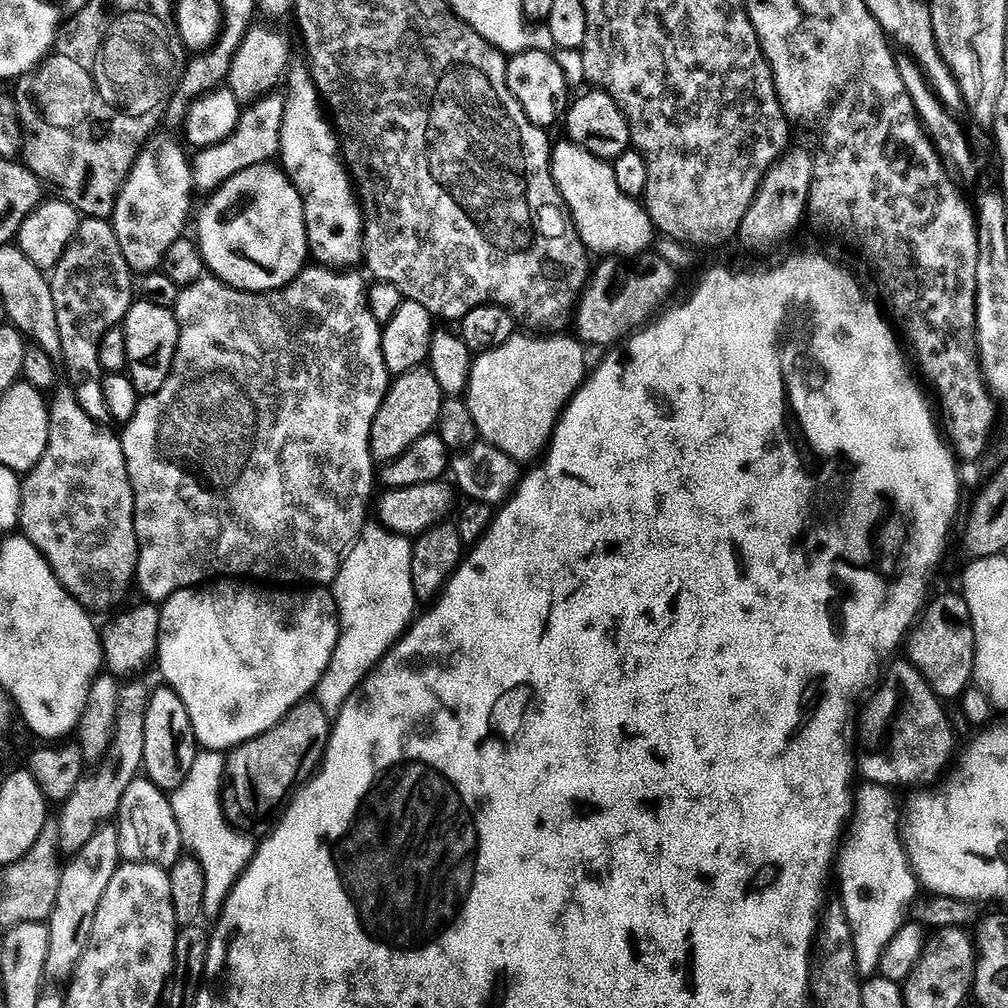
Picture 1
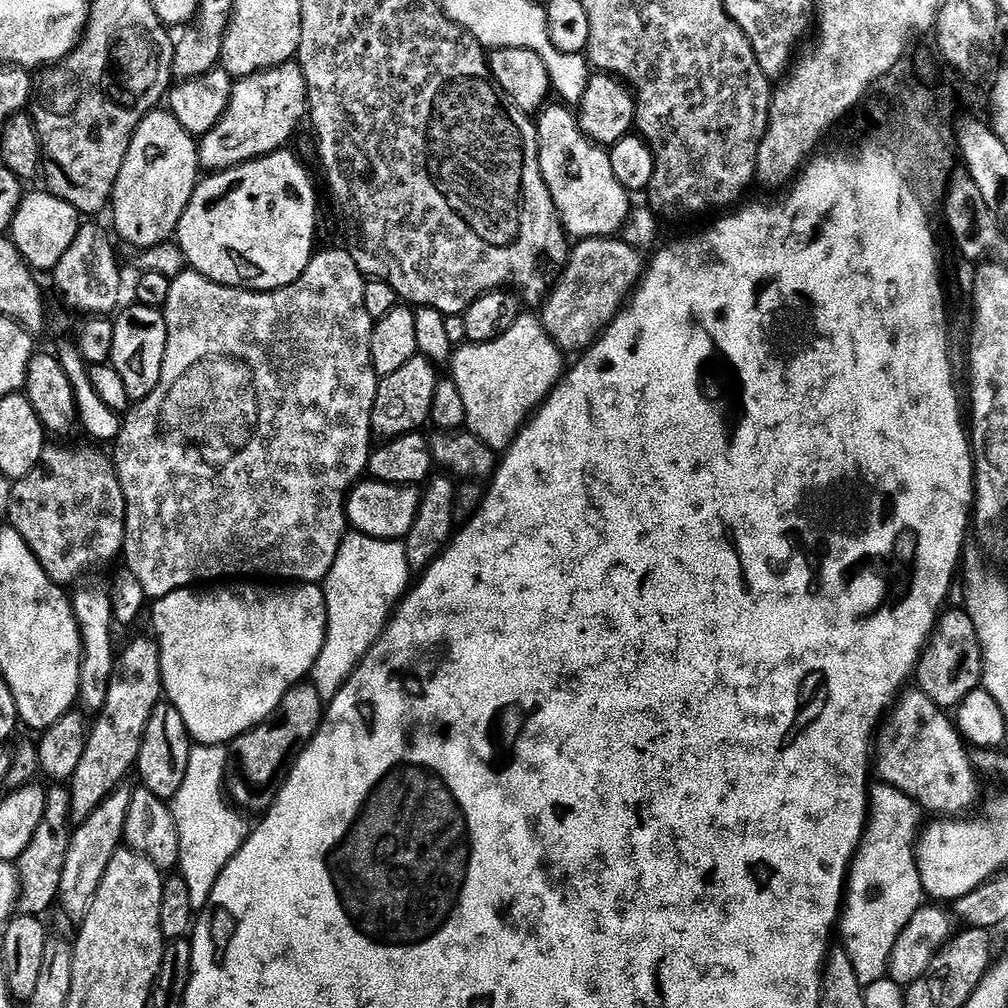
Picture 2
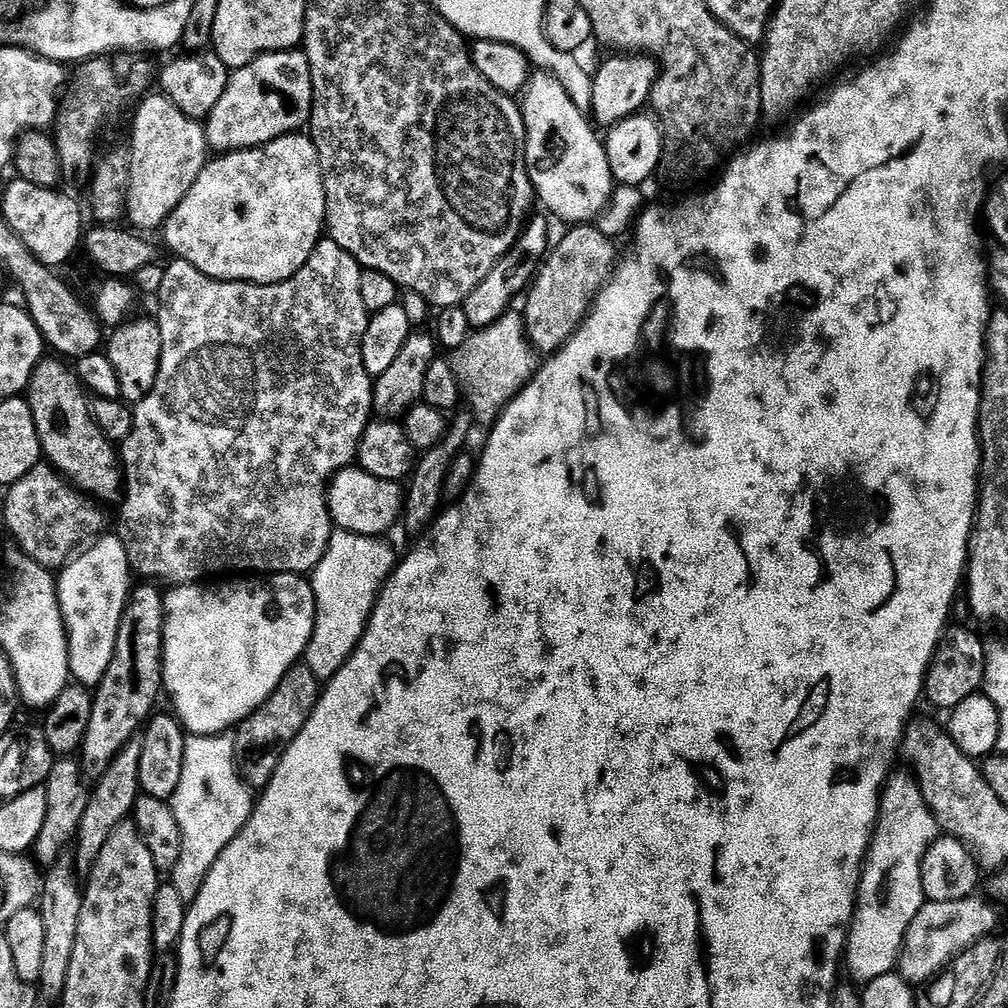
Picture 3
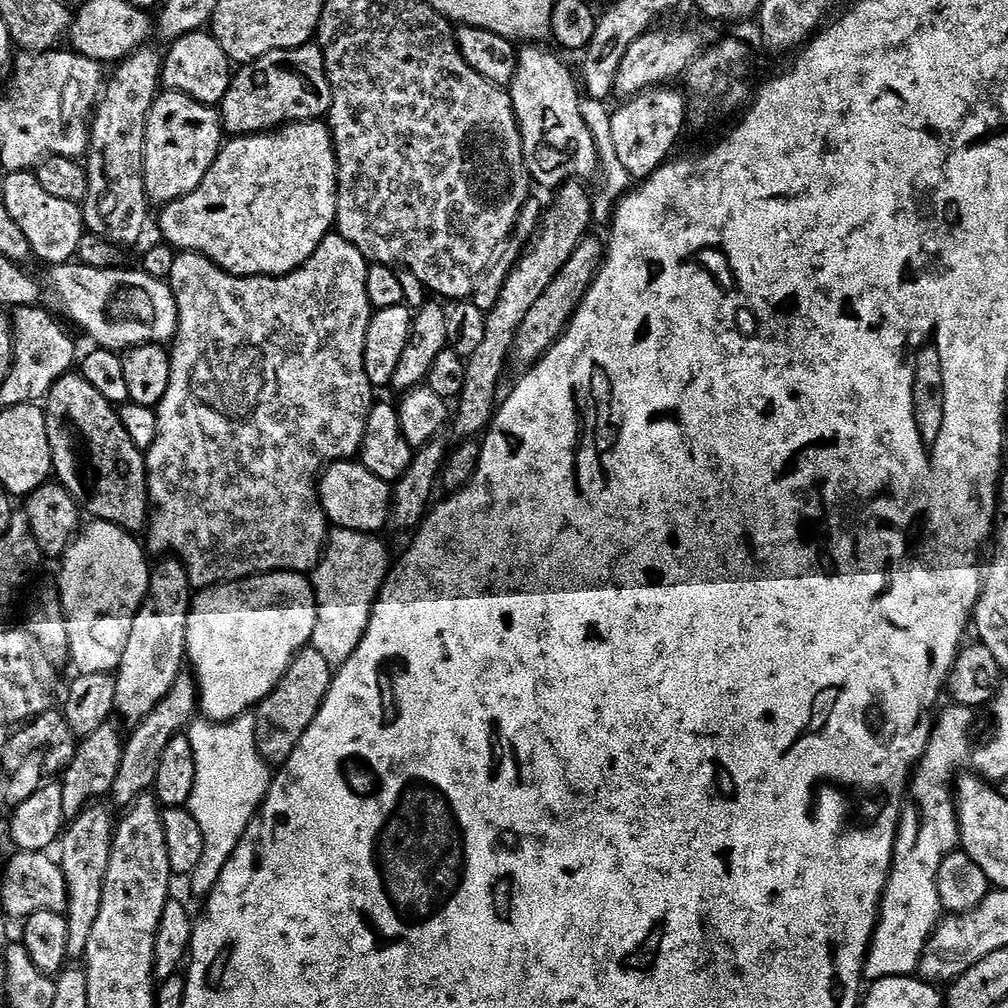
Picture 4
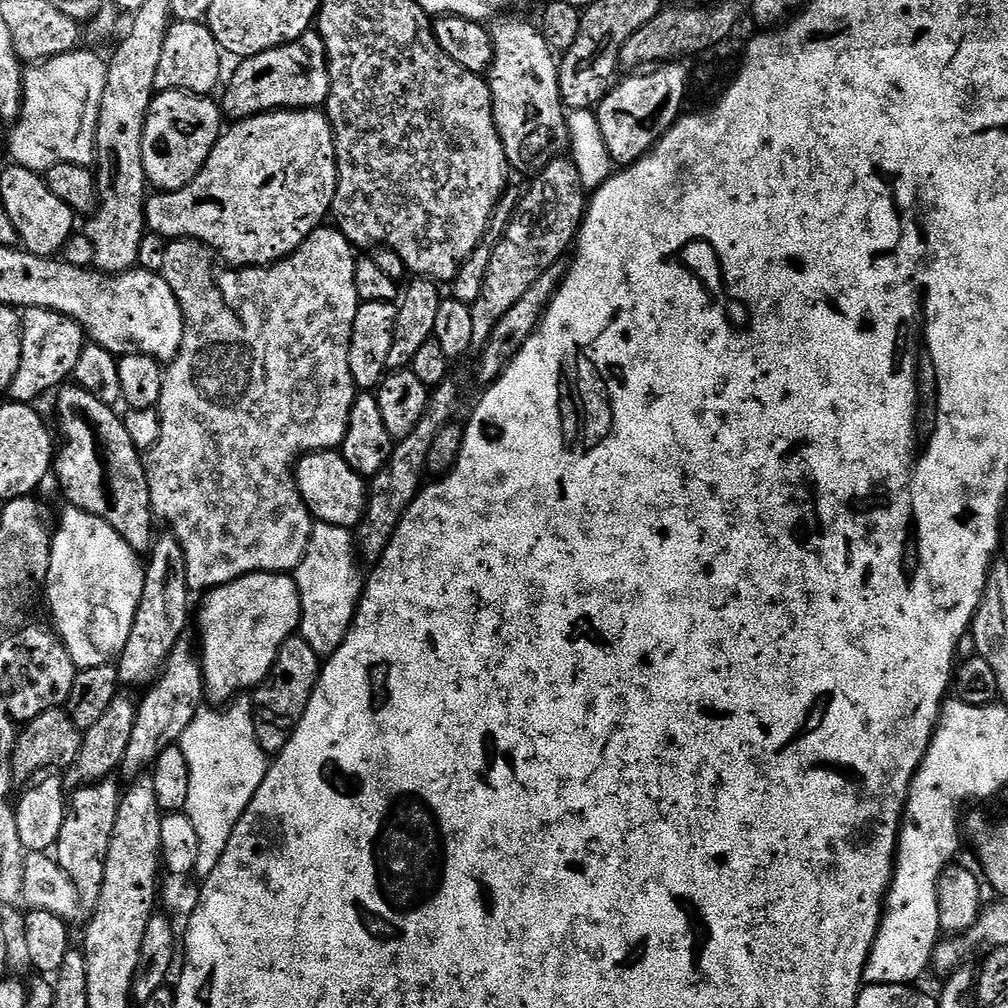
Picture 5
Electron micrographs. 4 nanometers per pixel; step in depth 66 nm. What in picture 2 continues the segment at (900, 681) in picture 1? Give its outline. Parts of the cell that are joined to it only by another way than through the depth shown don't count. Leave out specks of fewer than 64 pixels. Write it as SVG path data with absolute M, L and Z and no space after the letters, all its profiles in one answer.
M908 690L897 699L888 713L874 740L874 772L883 783L902 790L913 802L920 805L925 813L939 814L944 818L956 818L968 814L980 800L978 772L972 768L966 741L956 727L953 717L945 709L938 707L926 694L918 690Z

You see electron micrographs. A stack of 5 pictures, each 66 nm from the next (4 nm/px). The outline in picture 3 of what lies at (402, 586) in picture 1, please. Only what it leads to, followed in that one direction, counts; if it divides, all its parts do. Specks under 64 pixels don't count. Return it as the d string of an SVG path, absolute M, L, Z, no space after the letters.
M333 531L322 562L310 574L316 599L316 626L308 643L306 667L321 682L334 679L351 659L368 629L381 590L396 570L398 555L386 541L375 536Z

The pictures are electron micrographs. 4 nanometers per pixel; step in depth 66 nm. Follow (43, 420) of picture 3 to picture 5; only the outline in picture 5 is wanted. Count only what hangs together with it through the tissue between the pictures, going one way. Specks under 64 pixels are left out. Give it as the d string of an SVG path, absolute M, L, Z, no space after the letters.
M68 382L59 389L60 397L56 400L56 412L60 415L60 432L64 435L64 445L59 445L58 455L54 460L54 476L60 479L60 488L64 491L67 503L74 508L94 514L102 518L125 542L138 554L148 554L152 551L154 531L152 532L152 499L148 489L148 473L142 452L136 449L132 436L126 425L120 421L120 416L108 404L99 400L95 391L88 391L76 382Z

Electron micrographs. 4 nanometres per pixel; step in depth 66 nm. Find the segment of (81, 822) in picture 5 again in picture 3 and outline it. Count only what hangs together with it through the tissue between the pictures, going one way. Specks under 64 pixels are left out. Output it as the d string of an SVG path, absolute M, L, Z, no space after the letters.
M57 863L51 869L52 877L46 880L46 895L43 897L42 915L46 926L46 955L42 960L42 974L38 981L39 995L46 1001L56 1000L65 995L68 986L70 964L74 958L74 942L78 938L78 922L80 911L84 905L84 892L76 885L77 873L64 865Z

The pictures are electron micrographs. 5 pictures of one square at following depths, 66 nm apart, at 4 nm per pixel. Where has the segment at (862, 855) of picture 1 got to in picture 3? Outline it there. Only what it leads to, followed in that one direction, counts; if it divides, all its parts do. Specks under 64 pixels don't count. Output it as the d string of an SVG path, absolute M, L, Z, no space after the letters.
M907 771L898 772L889 775L882 789L880 819L860 873L856 911L846 941L847 967L860 968L861 985L889 975L897 967L906 930L926 903L920 896L910 898L910 892L922 890L924 855L938 839L936 815L924 801L919 784Z

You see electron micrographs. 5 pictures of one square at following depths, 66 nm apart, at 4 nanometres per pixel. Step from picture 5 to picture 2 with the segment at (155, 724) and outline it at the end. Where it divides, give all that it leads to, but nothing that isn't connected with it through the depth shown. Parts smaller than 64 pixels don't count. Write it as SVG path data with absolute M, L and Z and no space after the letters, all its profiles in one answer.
M131 787L117 788L106 798L106 802L102 802L102 806L98 806L98 810L94 810L94 814L90 814L87 819L75 825L72 841L68 843L66 852L66 866L62 866L58 901L59 907L64 907L63 915L69 921L84 921L90 914L90 906L94 906L94 894L98 894L98 886L102 886L102 878L106 878L110 858L114 858L114 854L122 847L132 793Z

